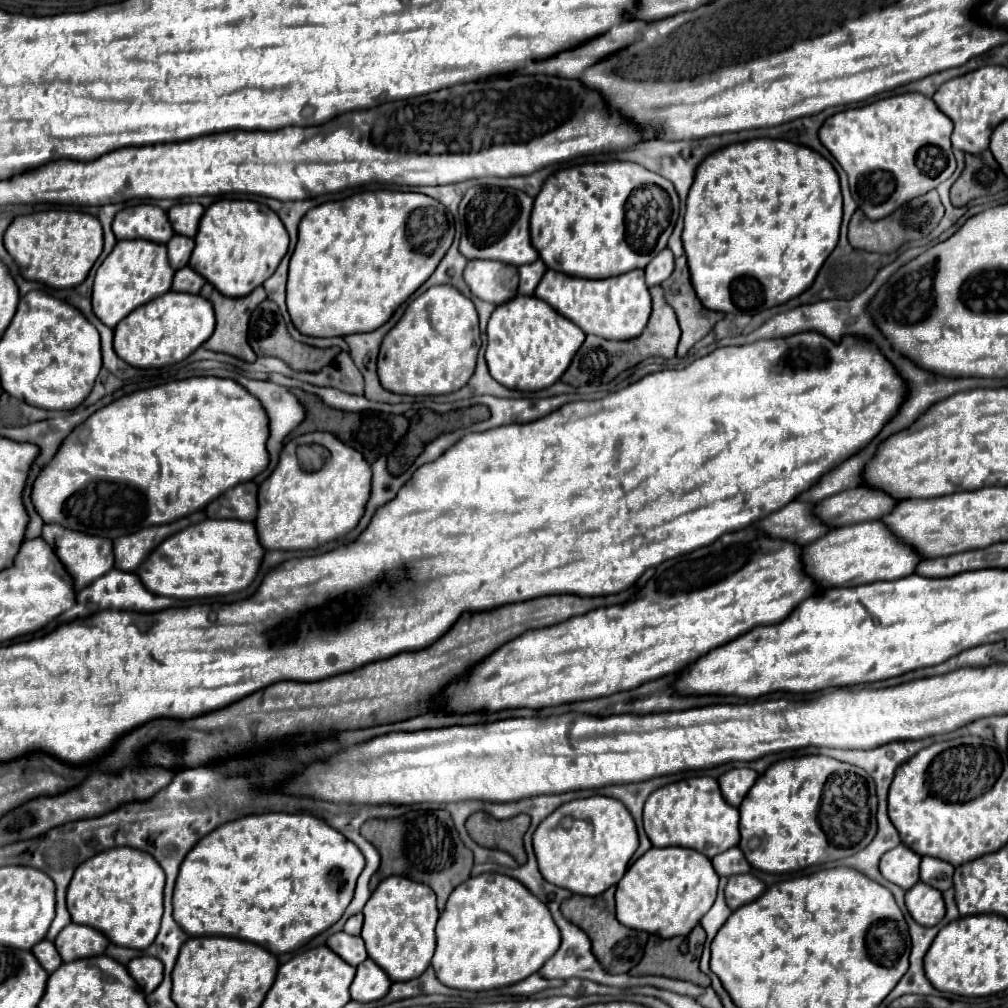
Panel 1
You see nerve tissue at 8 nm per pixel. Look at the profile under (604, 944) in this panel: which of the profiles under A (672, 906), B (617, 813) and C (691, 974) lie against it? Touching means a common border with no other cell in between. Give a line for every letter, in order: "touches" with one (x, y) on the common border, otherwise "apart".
A: touches (621, 921)
B: touches (593, 895)
C: touches (637, 963)

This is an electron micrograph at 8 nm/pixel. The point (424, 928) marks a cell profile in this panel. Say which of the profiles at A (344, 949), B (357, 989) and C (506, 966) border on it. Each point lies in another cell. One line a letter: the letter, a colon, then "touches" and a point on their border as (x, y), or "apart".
A: touches (364, 945)
B: touches (380, 967)
C: touches (435, 939)

